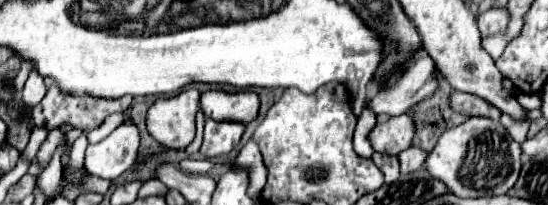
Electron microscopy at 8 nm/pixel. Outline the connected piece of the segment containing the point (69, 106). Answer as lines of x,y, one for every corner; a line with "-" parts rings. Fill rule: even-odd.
52,85
46,97
32,107
32,119
34,125
46,129
56,129
62,123
68,123
70,127
92,131
100,127
108,115
124,113
130,107
130,101
130,95
122,99
86,99
62,95
58,85

